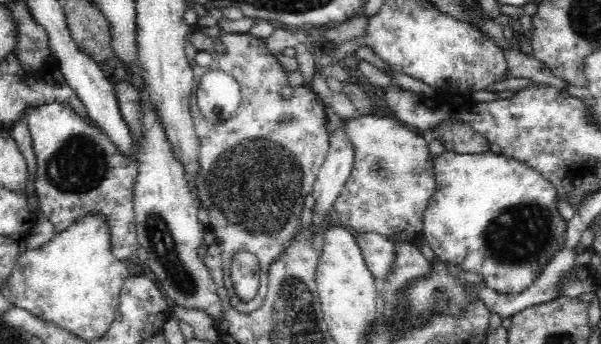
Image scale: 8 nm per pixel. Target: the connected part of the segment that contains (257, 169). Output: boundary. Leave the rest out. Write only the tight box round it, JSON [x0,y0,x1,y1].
[185,28,328,315]

